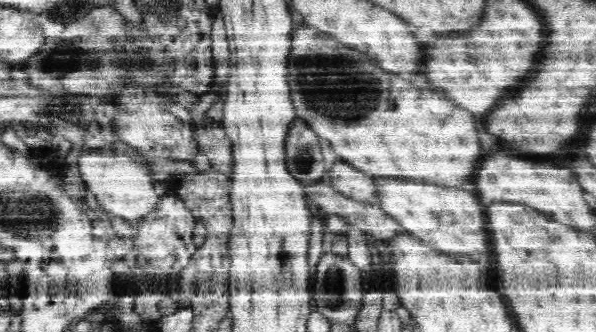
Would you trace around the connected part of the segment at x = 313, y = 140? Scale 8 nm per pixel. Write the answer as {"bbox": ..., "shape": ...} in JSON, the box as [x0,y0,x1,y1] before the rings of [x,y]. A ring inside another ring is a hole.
{"bbox":[286,121,325,183],"shape":[[[294,121],[286,141],[287,165],[299,181],[310,183],[324,180],[325,161],[319,146],[319,134],[306,123]]]}

